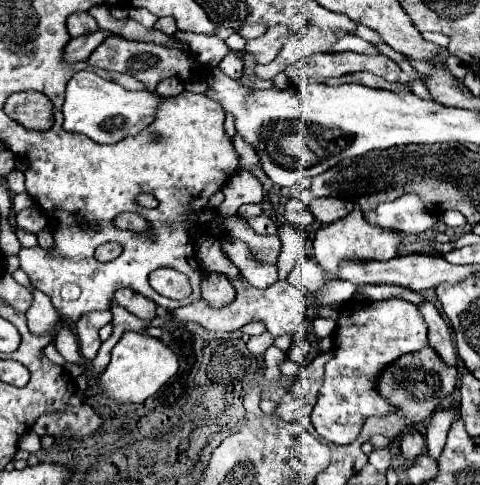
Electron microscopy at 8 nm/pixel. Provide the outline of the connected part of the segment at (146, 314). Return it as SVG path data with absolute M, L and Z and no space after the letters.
M120 288L120 290L116 290L114 298L116 298L116 302L118 302L120 306L124 306L124 308L130 310L132 314L140 316L142 320L152 320L152 318L156 316L158 306L156 306L152 300L148 300L146 296L140 296L138 292L132 292L130 288Z

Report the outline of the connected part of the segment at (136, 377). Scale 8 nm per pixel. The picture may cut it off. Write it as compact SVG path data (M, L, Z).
M128 330L112 348L112 360L104 370L102 378L98 378L98 388L104 396L114 398L116 402L144 402L146 398L156 394L162 384L166 384L176 372L176 354L162 340Z

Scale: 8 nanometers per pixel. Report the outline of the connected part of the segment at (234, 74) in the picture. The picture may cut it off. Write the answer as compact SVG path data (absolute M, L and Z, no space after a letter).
M230 52L228 56L224 56L224 60L220 62L220 70L222 70L224 74L228 74L230 78L238 80L238 78L242 76L242 70L244 70L244 64L242 64L238 52Z

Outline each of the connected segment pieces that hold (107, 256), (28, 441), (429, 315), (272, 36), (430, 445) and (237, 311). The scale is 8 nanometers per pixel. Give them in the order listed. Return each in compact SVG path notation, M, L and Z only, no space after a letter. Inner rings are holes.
M116 242L102 244L102 246L96 248L96 260L100 260L100 262L110 262L110 260L114 260L120 252L122 252L122 246L116 244Z
M28 431L18 442L18 448L30 454L36 453L40 448L40 437L33 431Z
M422 300L418 304L418 310L420 310L424 322L428 324L428 340L430 340L430 346L432 344L436 346L436 352L440 354L440 358L446 364L456 366L458 364L458 356L456 356L456 350L454 350L452 334L450 334L448 324L440 316L440 312L436 310L436 306L430 300Z
M276 24L272 28L268 28L268 32L264 36L248 40L246 50L254 54L256 62L268 64L280 52L284 40L288 40L288 28L284 28L284 24Z
M446 408L446 410L436 410L434 416L428 422L426 428L426 452L438 460L444 444L446 444L446 434L452 426L454 420L460 418L460 410L458 408Z
M232 276L230 284L236 290L236 298L224 308L210 308L206 300L198 300L194 304L170 310L172 320L198 322L208 330L220 330L220 332L234 332L252 320L262 320L274 338L280 334L294 334L298 326L304 322L304 294L298 288L294 288L288 280L278 280L276 284L264 290L252 286L244 276Z

